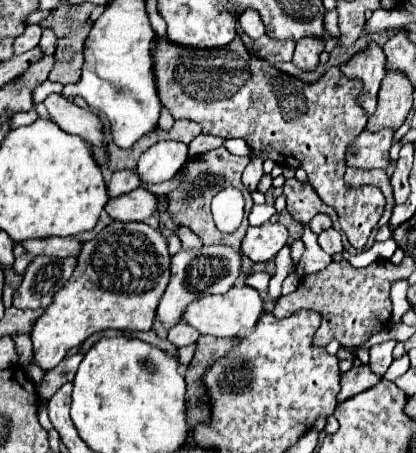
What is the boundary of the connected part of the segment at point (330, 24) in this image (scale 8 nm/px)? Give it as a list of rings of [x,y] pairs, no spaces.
[[[328,11],[328,13],[326,13],[324,27],[326,27],[326,31],[328,31],[330,37],[334,37],[334,39],[340,39],[340,37],[342,37],[342,35],[340,35],[340,29],[338,29],[338,21],[336,21],[336,11]]]

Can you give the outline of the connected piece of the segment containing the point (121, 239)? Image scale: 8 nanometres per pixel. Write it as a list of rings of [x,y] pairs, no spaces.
[[[118,221],[110,223],[96,235],[96,239],[84,243],[72,277],[64,283],[64,287],[60,287],[54,293],[52,305],[34,321],[30,339],[36,365],[44,371],[54,369],[72,347],[78,347],[92,333],[104,329],[128,329],[128,331],[152,329],[154,313],[168,285],[168,277],[170,277],[170,255],[166,249],[166,239],[156,229],[148,227],[146,223],[118,223]]]

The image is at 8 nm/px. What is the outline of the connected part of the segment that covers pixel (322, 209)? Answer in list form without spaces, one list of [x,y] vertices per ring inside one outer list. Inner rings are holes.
[[[288,179],[284,183],[284,197],[286,197],[286,211],[300,225],[306,225],[318,213],[326,213],[332,219],[332,227],[336,231],[340,231],[336,211],[332,207],[326,207],[324,201],[320,201],[316,191],[308,183],[300,183],[296,179]]]

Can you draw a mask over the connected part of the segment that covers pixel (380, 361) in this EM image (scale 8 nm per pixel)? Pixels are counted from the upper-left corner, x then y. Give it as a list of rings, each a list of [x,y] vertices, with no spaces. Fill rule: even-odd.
[[[386,341],[386,343],[378,343],[370,347],[370,369],[372,373],[376,373],[378,377],[382,377],[386,373],[386,369],[392,363],[392,349],[394,349],[396,341]]]

